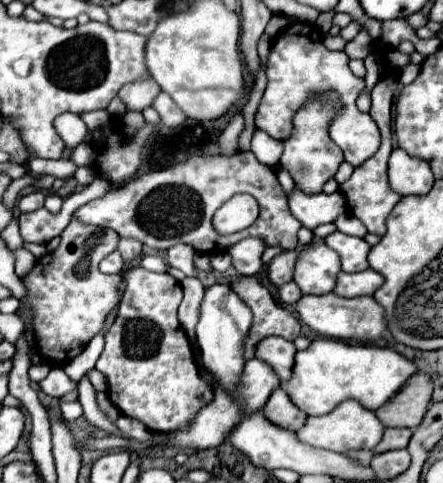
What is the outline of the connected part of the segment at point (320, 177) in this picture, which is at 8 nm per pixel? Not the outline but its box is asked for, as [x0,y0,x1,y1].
[281,96,343,192]

